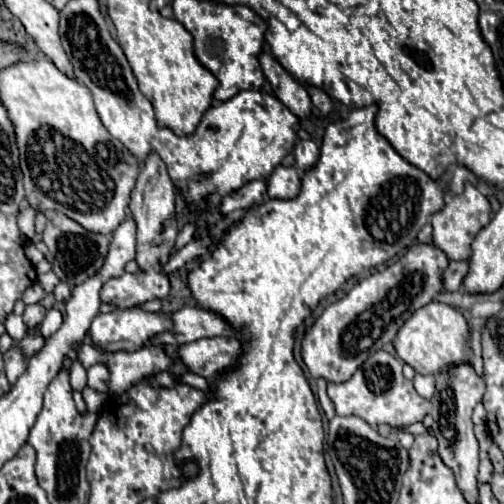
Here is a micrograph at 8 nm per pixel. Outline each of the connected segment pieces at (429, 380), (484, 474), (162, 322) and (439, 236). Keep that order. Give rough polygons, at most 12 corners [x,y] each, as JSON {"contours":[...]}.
{"contours":[[[416,374],[416,392],[430,400],[434,394],[434,376]],[[486,454],[480,460],[478,482],[488,482],[494,474],[494,466]],[[142,308],[98,314],[88,330],[106,352],[136,352],[172,330]],[[474,186],[446,200],[430,224],[448,260],[468,260],[490,204]]]}

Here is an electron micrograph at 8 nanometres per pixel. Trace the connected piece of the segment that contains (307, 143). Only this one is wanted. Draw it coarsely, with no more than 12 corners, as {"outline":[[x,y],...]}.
{"outline":[[312,140],[294,146],[296,164],[302,172],[310,170],[320,156]]}

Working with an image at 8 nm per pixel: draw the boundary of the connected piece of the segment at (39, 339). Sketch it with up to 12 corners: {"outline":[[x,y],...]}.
{"outline":[[28,336],[20,340],[24,354],[40,350],[44,336]]}

